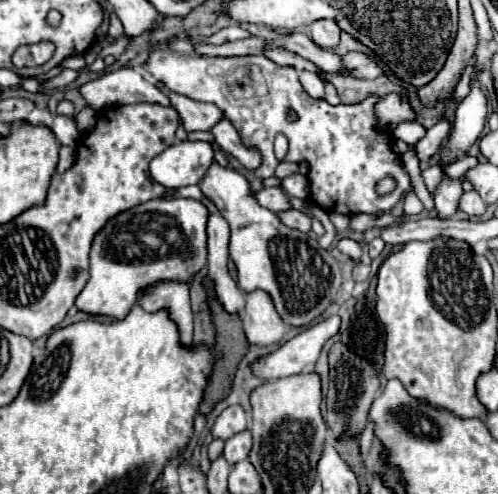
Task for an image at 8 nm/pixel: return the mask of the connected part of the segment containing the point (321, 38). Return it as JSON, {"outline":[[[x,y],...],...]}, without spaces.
{"outline":[[[319,19],[311,25],[311,37],[321,49],[333,49],[339,45],[341,29],[333,19]]]}

